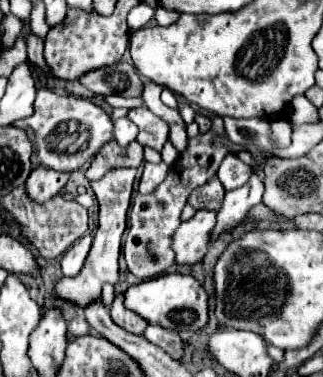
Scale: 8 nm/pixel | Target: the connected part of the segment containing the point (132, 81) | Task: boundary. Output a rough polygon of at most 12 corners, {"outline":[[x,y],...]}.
{"outline":[[131,61],[87,71],[77,81],[91,93],[139,97]]}

